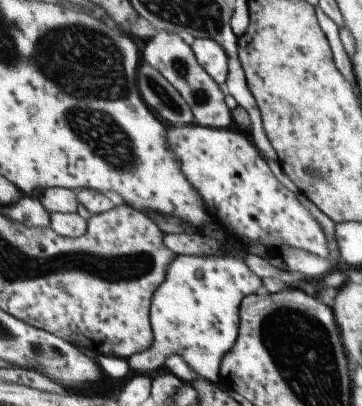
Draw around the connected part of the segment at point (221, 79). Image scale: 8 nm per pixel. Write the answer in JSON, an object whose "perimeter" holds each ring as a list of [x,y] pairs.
{"perimeter":[[[195,38],[191,46],[200,65],[204,66],[220,87],[227,92],[227,77],[231,71],[231,65],[225,47],[216,40],[208,38]]]}

